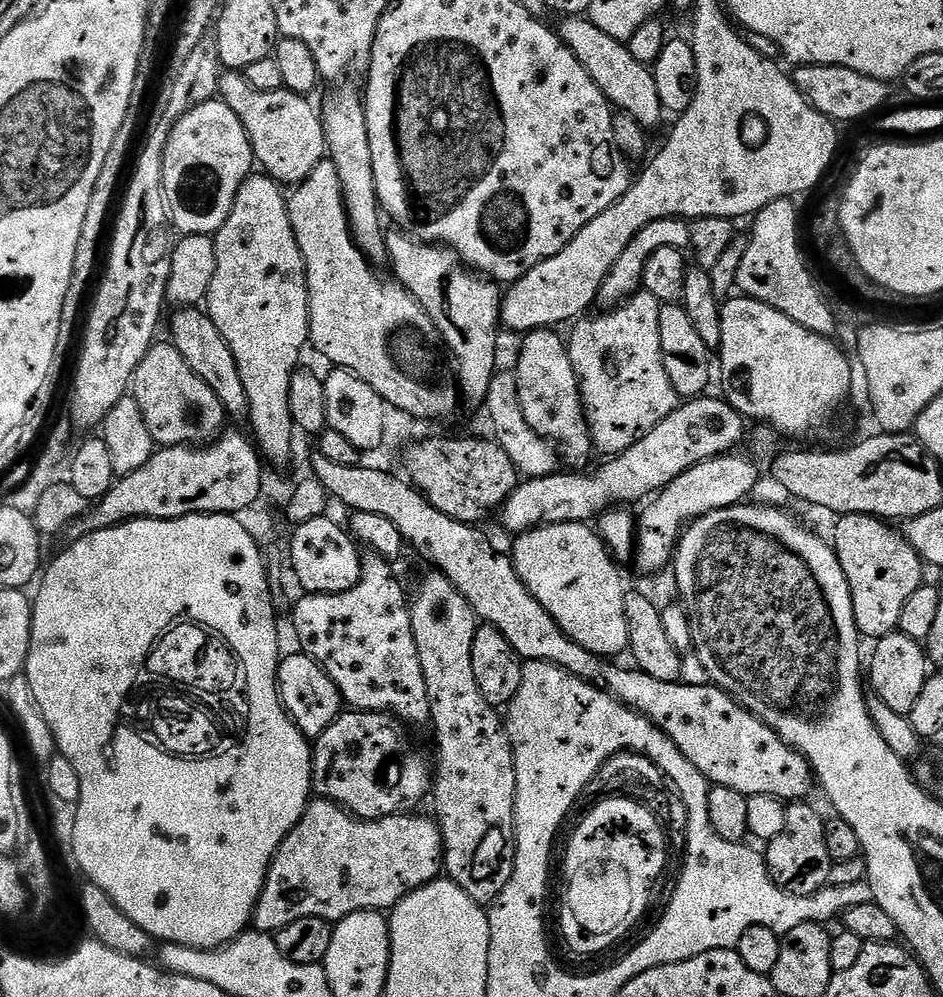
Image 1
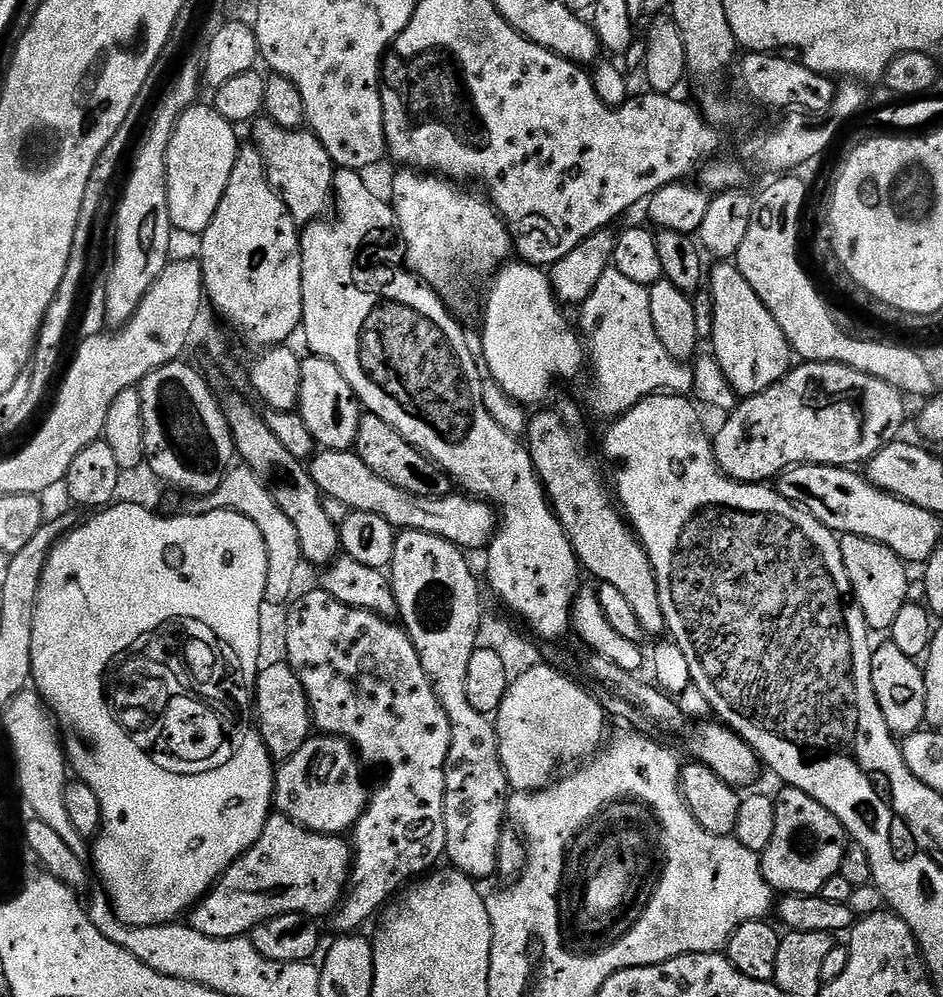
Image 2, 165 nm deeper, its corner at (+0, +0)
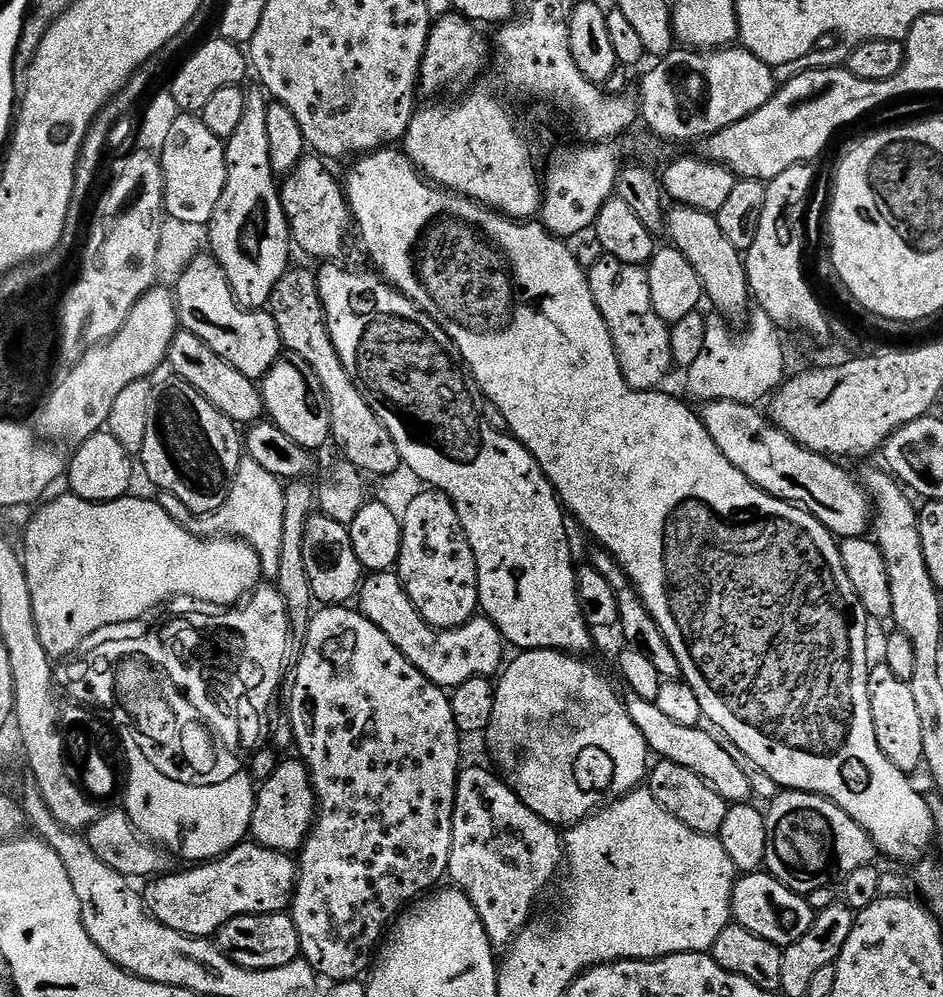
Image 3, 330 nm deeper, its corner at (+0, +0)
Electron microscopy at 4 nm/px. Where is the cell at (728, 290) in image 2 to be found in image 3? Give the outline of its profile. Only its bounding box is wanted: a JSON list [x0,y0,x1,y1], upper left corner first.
[666,204,750,322]

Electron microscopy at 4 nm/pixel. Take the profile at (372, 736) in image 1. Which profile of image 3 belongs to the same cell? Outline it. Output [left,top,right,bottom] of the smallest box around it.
[251,759,318,853]

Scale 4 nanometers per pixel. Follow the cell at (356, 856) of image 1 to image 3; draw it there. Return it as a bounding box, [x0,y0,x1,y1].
[143,842,298,938]

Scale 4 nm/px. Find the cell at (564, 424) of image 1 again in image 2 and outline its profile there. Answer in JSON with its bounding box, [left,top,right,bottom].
[526,400,668,637]

